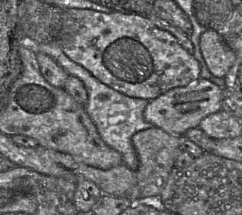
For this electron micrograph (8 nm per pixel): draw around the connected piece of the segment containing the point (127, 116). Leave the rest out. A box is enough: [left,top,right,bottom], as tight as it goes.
[20,40,152,171]

